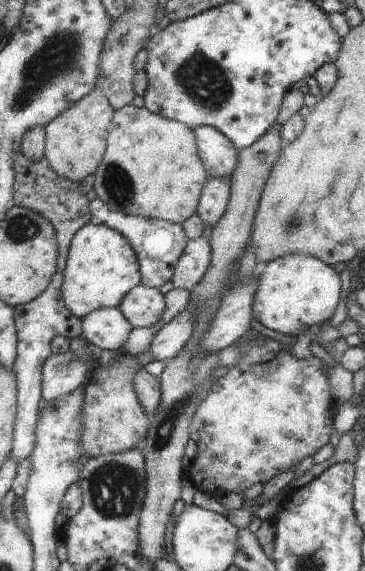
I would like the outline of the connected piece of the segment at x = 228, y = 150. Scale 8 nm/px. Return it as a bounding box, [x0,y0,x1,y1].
[194,126,240,177]

